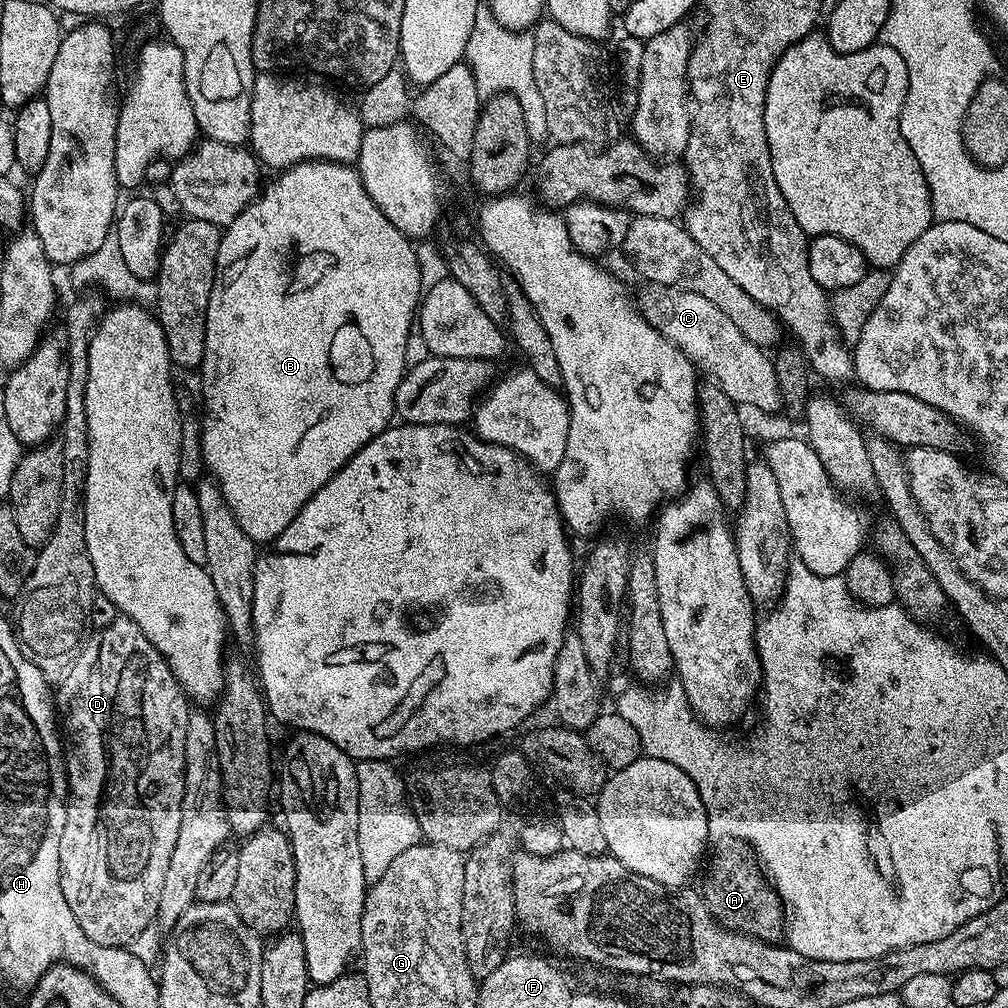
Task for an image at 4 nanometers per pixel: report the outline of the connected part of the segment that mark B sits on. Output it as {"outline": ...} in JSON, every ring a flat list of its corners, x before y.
{"outline":[[306,160,303,164,294,164,291,168,281,171,277,176,280,176,277,180,272,180,269,184,267,181,266,187,260,195,244,209,238,218,234,218,231,224,223,229,216,259,216,277,214,278,214,286,210,290,210,302,206,306,204,351,200,357,198,369,200,384,204,387,204,416,202,415,200,429,203,467,207,469,211,479,215,480,222,490,222,496,226,498,226,502,230,502,230,510,234,510,234,518,238,518,238,524,242,526,242,530,246,530,246,534,250,534,250,538,260,546,275,541,276,537,282,534,282,530,286,530,286,526,290,526,290,522,294,522,294,518,302,510,302,506,306,506,306,502,310,502,310,498,315,492,322,490,322,486,326,486,326,482,330,482,330,478,334,478,334,474,338,474,342,470,342,466,346,466,346,462,350,462,350,458,354,458,354,454,358,454,358,450,362,450,362,446,369,444,375,436,382,434,393,423,396,410,396,391,400,385,400,379,403,378,406,371,404,359,406,358,407,336,409,330,414,327,414,317,417,315,422,299,416,244,406,234,402,234,402,230,398,230,398,226,394,226,394,222,390,222,390,218,386,218,386,214,382,214,382,210,378,210,374,198,370,198,370,194,366,194,366,186,360,181,360,173,355,167,336,164,333,160]]}

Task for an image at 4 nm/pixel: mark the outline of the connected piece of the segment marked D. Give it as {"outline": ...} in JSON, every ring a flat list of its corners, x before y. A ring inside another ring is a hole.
{"outline":[[120,614,114,622,110,622,108,628,93,631,89,635,78,658,70,666,63,680,59,681,58,708,62,713,62,728,66,733,66,771,70,793,66,810,66,826,62,826,62,842,58,846,62,894,66,894,66,902,70,910,74,910,74,918,78,918,78,926,82,926,86,938,107,948,123,948,131,945,132,940,138,938,138,934,142,934,142,930,153,927,158,910,158,898,162,894,166,869,170,863,170,853,174,851,174,842,178,842,178,826,182,822,186,722,190,711,190,701,177,682,176,675,170,670,166,658,152,645,150,638,142,634,138,622]]}

